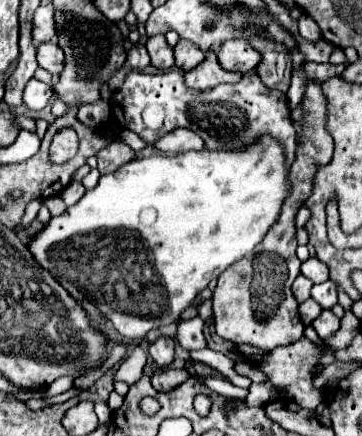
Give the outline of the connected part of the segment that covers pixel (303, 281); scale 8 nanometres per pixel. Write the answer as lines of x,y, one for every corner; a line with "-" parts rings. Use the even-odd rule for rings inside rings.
299,275
299,277
293,281
293,285
291,285
291,291
293,291
295,299
301,303
301,301
305,301
305,299
309,299
309,297
311,297
311,295
309,295
311,287
313,287
313,283
311,283
311,281
307,281
307,277

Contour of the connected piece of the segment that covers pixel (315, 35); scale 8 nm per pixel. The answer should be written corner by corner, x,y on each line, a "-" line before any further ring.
301,17
301,19
299,19
299,35
301,35
305,41
317,41
317,39
321,39
319,27
317,27
315,21
311,21
309,17

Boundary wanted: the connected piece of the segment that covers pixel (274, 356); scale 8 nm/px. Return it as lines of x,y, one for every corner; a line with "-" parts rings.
303,337
303,339
299,339
299,341
295,341
295,343
287,345
287,347
277,347
275,351
271,351
271,353
263,359
263,363
261,363
259,367
267,373
267,377
269,377
269,381
271,381
273,385
285,385
289,397
291,397
297,405
315,411
315,409
317,409
317,387
313,385
311,369
319,363
319,359
321,359
323,353
325,353
325,351
323,351
321,347
313,345
307,337

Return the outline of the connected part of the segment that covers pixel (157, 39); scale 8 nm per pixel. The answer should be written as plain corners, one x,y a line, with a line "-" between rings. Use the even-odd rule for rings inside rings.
155,35
155,37
149,37
147,39
147,51
149,51
149,57
151,57
151,65
157,67
157,69
171,69
175,63
173,63
173,49
169,47
165,35

